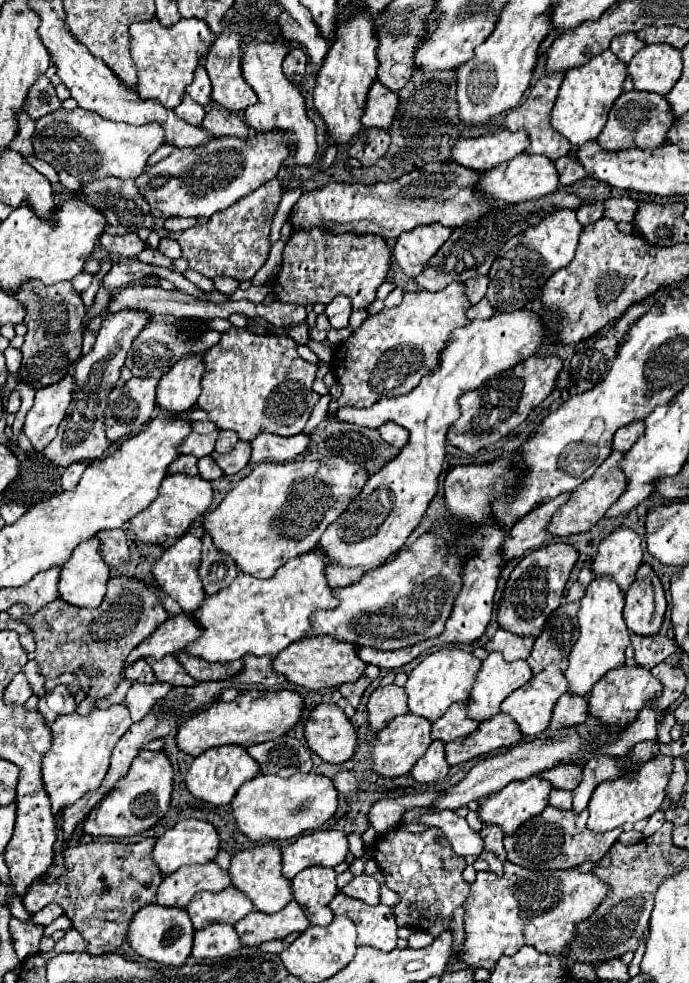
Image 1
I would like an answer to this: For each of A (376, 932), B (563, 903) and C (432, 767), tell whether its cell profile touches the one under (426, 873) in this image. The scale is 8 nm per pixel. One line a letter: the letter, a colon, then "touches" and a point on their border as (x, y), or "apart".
A: touches (394, 917)
B: touches (463, 920)
C: apart

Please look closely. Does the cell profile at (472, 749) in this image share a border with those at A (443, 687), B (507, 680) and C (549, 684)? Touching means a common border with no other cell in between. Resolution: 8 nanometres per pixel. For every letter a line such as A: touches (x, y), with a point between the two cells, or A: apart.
A: apart
B: touches (490, 716)
C: touches (514, 721)

